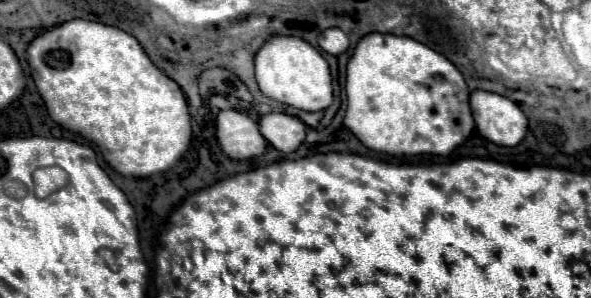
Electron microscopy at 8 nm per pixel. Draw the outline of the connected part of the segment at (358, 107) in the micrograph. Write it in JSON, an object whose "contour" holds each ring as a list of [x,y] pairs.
{"contour":[[[383,33],[365,35],[347,63],[347,111],[343,125],[369,149],[389,155],[449,155],[473,131],[469,89],[459,69],[423,43]]]}

